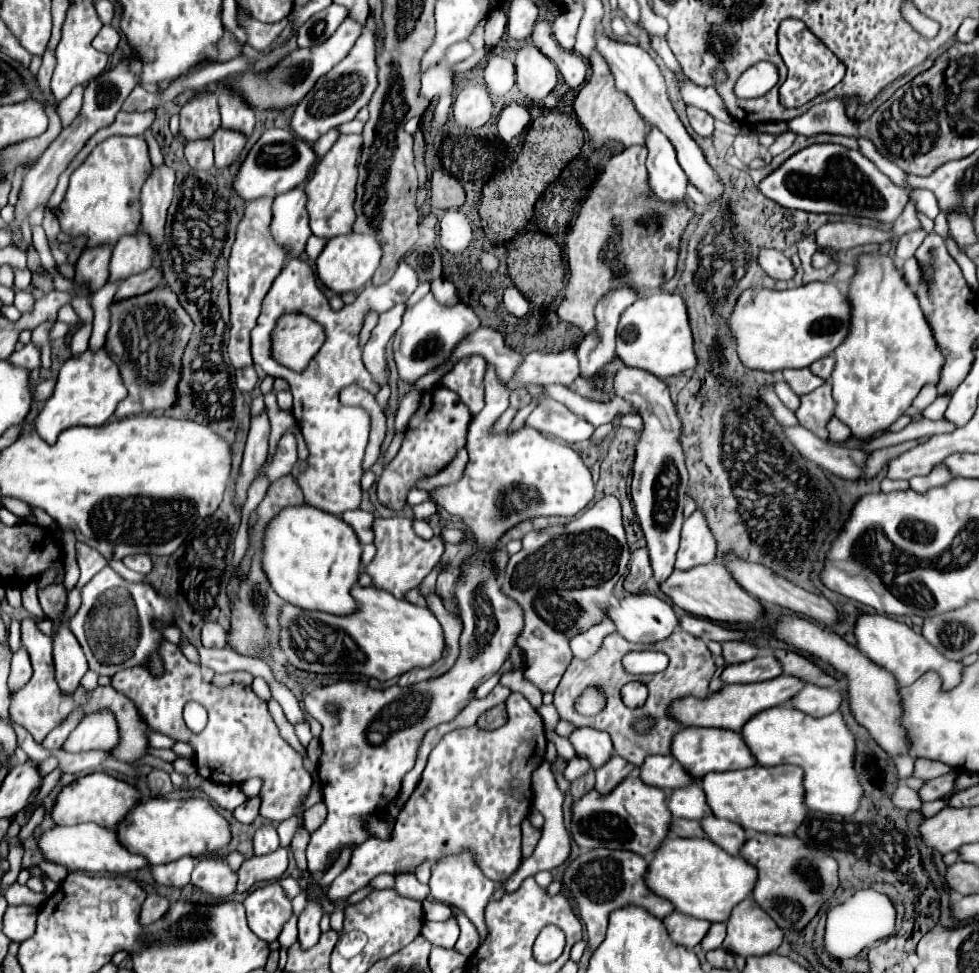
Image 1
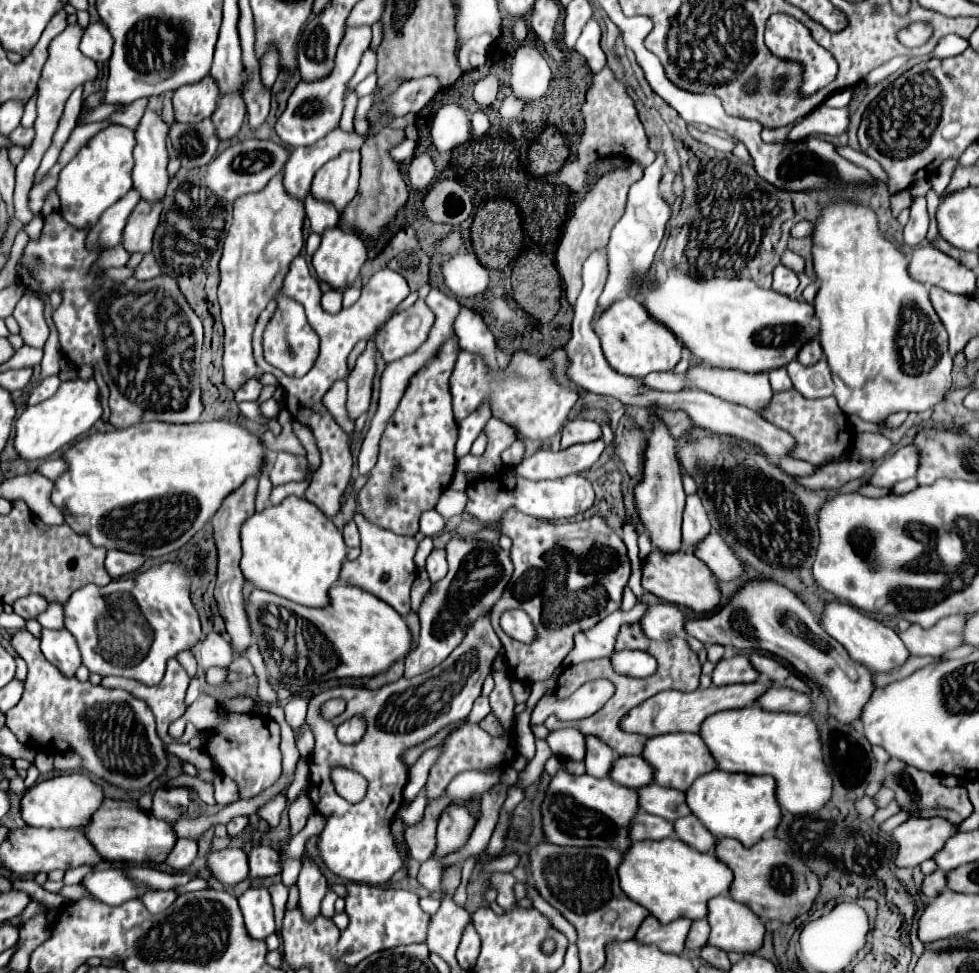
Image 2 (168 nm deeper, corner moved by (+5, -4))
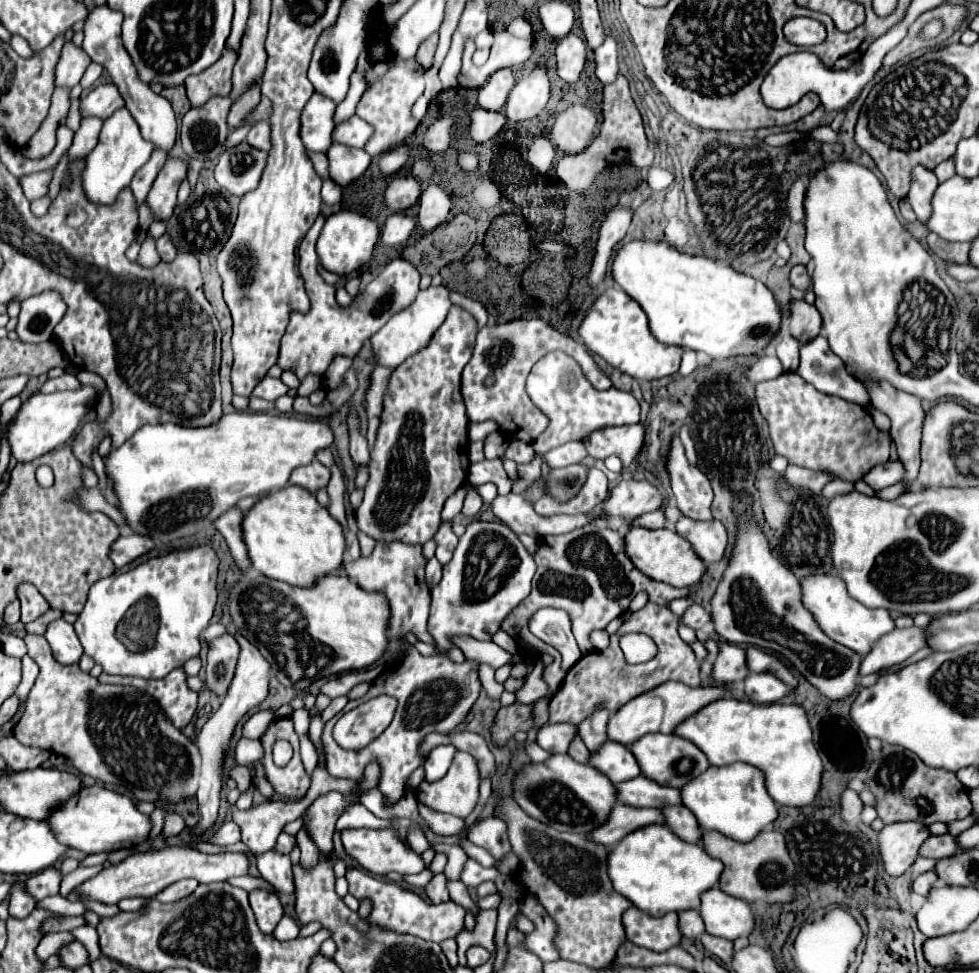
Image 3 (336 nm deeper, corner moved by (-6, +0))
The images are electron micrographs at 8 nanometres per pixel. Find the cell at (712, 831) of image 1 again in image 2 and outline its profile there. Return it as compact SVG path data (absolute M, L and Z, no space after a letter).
M682 817L680 821L674 821L674 825L680 841L686 841L700 853L714 853L716 837L700 821L696 821L696 817Z

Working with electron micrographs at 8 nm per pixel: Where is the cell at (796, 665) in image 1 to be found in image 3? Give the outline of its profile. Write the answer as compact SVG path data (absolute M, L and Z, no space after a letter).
M745 647L745 653L747 653L747 667L749 671L753 673L773 673L775 677L779 677L785 685L793 687L797 685L797 679L791 675L791 671L773 655L761 651L759 647Z

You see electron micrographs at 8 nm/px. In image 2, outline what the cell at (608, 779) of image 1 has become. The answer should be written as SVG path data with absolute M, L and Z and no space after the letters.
M586 737L586 773L592 777L608 777L612 765L616 761L616 753L608 745L604 745L598 737Z

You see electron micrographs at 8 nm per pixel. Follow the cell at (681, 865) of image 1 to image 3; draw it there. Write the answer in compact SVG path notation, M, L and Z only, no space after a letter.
M645 825L625 835L607 853L607 875L619 895L629 899L639 911L661 917L669 911L699 909L703 891L719 883L723 863L707 857L701 845L685 843L667 829L667 825Z

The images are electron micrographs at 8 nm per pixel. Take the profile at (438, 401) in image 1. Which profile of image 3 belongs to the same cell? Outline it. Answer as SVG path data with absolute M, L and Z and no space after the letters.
M451 305L447 319L435 331L429 345L419 353L411 355L403 365L399 365L385 389L383 397L383 413L377 429L377 439L371 449L369 461L369 481L365 485L365 495L361 507L355 511L357 527L365 535L373 537L379 543L401 541L407 545L423 545L439 529L441 509L449 495L453 495L465 481L469 469L469 439L467 425L469 419L465 415L465 403L461 397L461 371L469 363L473 345L477 335L475 317Z

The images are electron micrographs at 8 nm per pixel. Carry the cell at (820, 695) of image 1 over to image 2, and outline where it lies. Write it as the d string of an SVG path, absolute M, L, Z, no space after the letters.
M772 687L764 697L760 697L760 707L766 711L786 711L786 713L810 713L812 703L806 693L784 689L784 687Z

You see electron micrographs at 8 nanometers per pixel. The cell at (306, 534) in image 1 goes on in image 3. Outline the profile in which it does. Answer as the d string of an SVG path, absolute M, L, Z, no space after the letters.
M287 485L287 489L277 489L261 497L245 513L241 529L243 529L243 541L247 545L247 555L251 559L251 565L265 577L279 579L289 585L315 583L315 577L321 577L323 573L335 573L343 561L345 537L341 525L329 515L329 511L323 505L319 505L315 495L311 495L307 489L299 485Z

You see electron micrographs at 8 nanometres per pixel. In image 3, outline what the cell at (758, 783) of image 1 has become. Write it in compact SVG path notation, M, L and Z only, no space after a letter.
M747 763L709 767L681 787L681 803L691 809L701 829L719 831L733 841L751 841L777 817L777 805L765 789L763 773Z

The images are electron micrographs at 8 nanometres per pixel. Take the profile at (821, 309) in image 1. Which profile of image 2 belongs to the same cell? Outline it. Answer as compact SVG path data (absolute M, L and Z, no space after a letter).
M668 271L668 279L662 285L644 285L642 291L644 305L658 317L658 321L668 323L678 341L682 341L696 359L720 367L720 369L738 369L744 373L766 373L780 367L786 367L794 361L800 349L820 337L820 331L814 323L814 305L804 299L792 299L788 295L776 293L772 289L762 289L750 279L694 279L682 271Z

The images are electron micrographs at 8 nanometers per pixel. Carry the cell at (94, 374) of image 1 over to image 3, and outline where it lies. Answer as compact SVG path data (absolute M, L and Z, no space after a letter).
M87 385L79 391L61 391L53 395L43 395L43 393L31 395L27 401L21 403L19 411L9 423L7 441L11 447L11 457L15 457L19 463L31 463L37 457L49 453L51 449L65 445L81 427L81 419L89 413L93 399L95 399L95 389Z

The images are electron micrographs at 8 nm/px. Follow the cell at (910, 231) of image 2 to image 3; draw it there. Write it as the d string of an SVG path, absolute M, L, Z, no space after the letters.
M915 165L911 171L911 187L907 193L907 201L913 207L917 219L921 223L927 221L929 213L931 213L931 193L935 191L937 185L937 177L931 169L923 167L923 165Z

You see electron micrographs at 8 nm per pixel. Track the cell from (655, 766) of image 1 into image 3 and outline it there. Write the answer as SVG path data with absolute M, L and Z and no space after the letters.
M605 741L597 751L591 751L589 765L601 771L613 785L633 779L639 775L639 765L627 745L619 745L615 741Z

